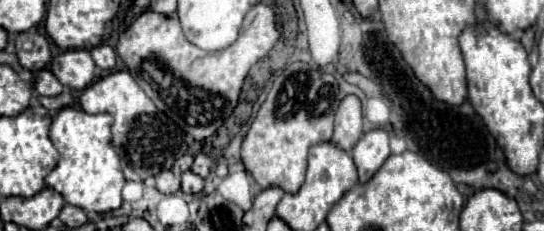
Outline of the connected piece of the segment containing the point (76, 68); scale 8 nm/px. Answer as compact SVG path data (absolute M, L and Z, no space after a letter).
M71 49L59 53L51 61L51 71L61 85L69 89L85 89L91 85L95 75L95 61L85 49Z

